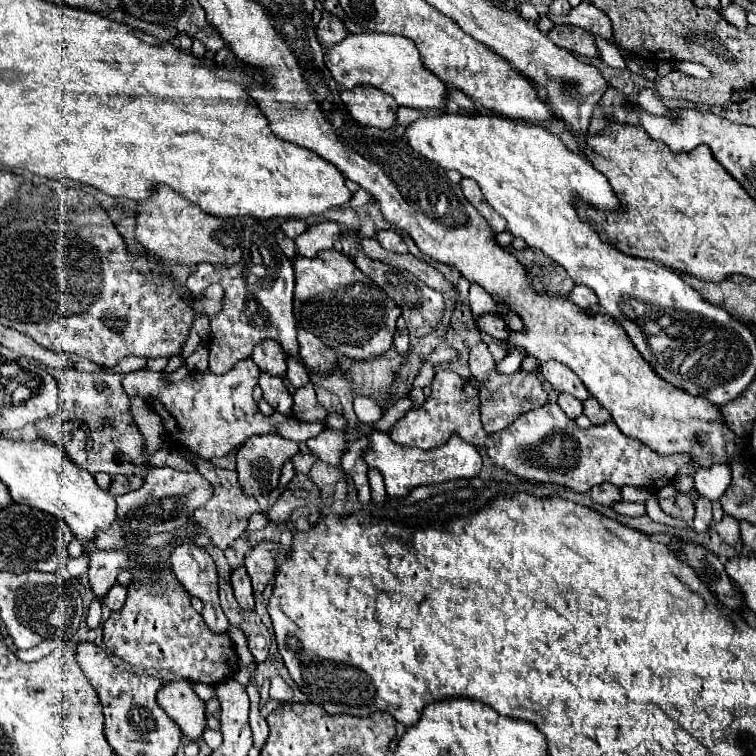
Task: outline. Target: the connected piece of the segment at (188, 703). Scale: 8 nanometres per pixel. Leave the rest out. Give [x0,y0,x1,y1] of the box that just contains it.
[157,680,205,740]

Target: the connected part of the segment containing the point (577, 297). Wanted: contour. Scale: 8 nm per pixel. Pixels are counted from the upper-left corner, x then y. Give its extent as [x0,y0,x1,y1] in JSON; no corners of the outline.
[569,286,597,310]

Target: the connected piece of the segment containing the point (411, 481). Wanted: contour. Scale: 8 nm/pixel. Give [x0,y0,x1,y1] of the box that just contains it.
[363,430,481,496]

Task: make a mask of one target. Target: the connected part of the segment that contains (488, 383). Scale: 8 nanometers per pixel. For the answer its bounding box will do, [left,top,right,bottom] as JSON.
[469,342,547,432]

